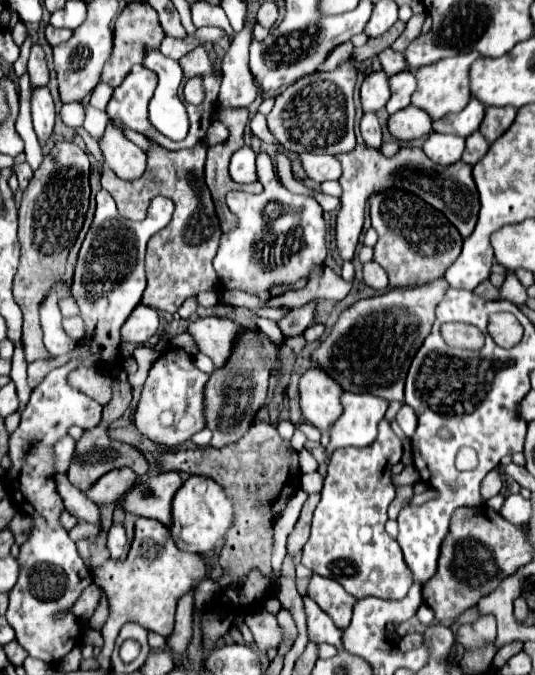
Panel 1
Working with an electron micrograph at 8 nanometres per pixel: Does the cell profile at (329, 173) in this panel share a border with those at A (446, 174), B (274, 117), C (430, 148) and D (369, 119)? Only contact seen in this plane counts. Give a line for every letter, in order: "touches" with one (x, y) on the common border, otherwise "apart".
A: touches (340, 166)
B: touches (317, 153)
C: apart
D: apart

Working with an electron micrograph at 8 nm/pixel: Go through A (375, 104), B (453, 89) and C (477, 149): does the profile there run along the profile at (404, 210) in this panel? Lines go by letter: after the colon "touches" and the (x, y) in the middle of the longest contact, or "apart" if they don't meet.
A: apart
B: apart
C: apart

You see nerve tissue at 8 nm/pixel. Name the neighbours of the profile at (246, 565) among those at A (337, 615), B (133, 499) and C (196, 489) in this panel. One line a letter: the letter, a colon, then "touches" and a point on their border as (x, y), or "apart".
A: apart
B: touches (172, 470)
C: touches (225, 495)

